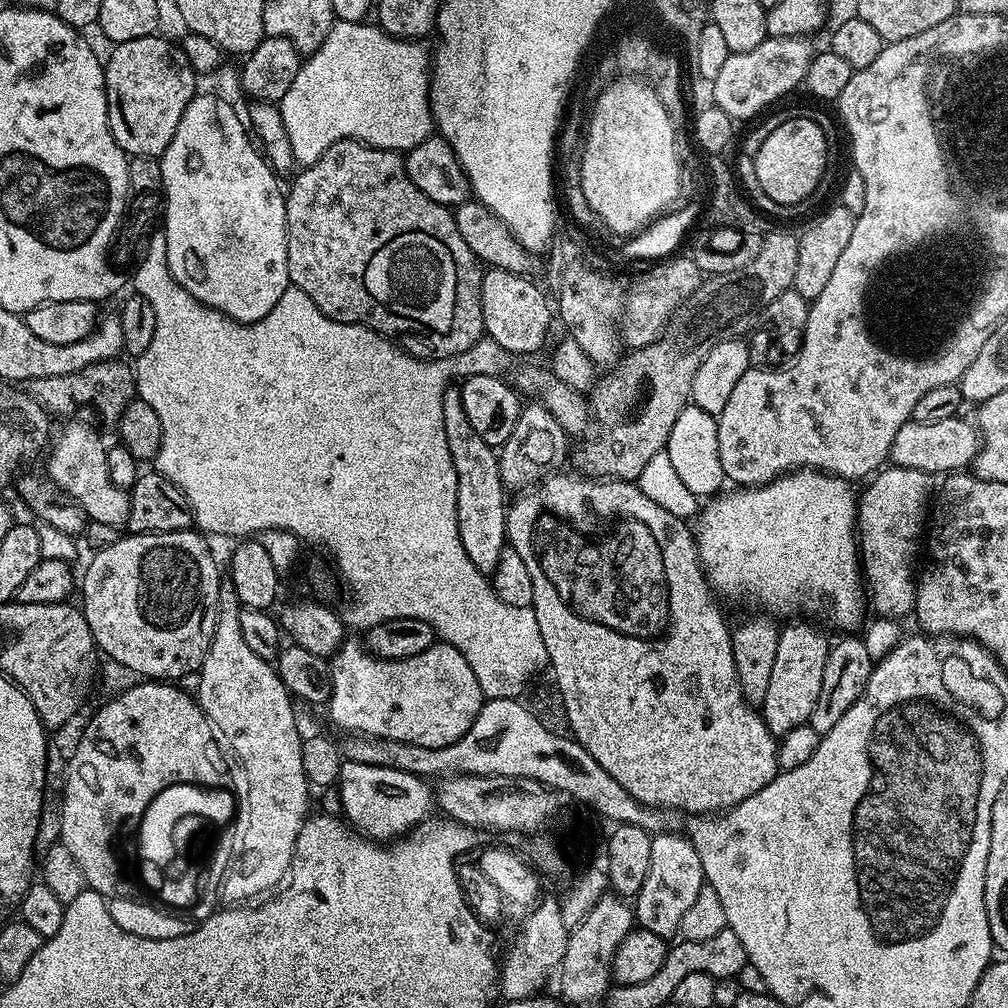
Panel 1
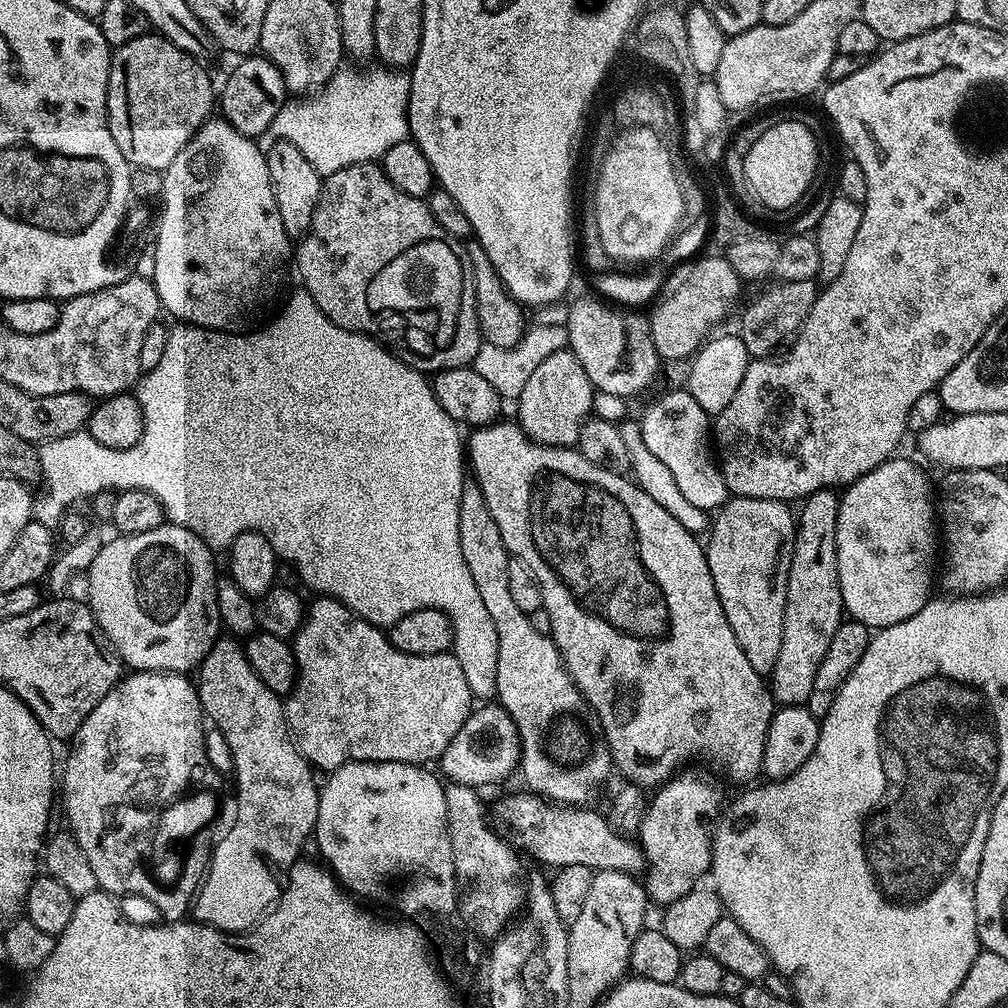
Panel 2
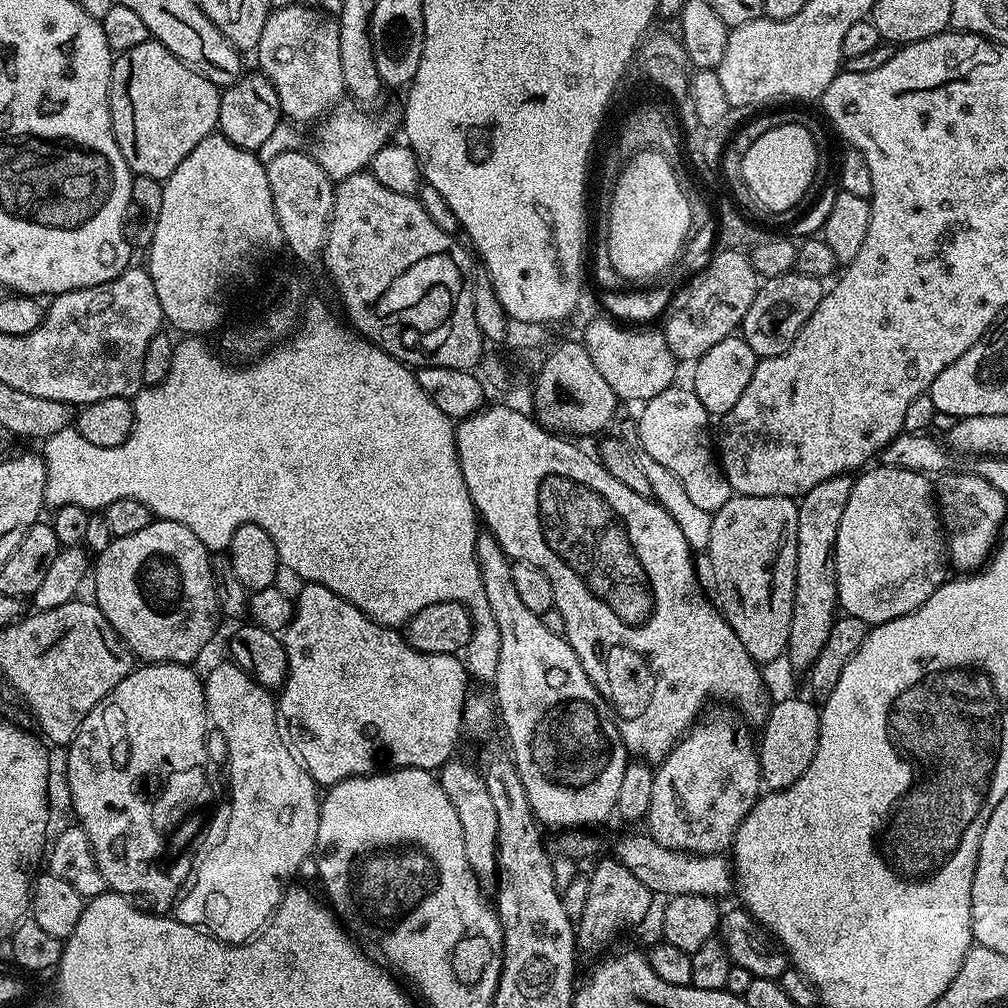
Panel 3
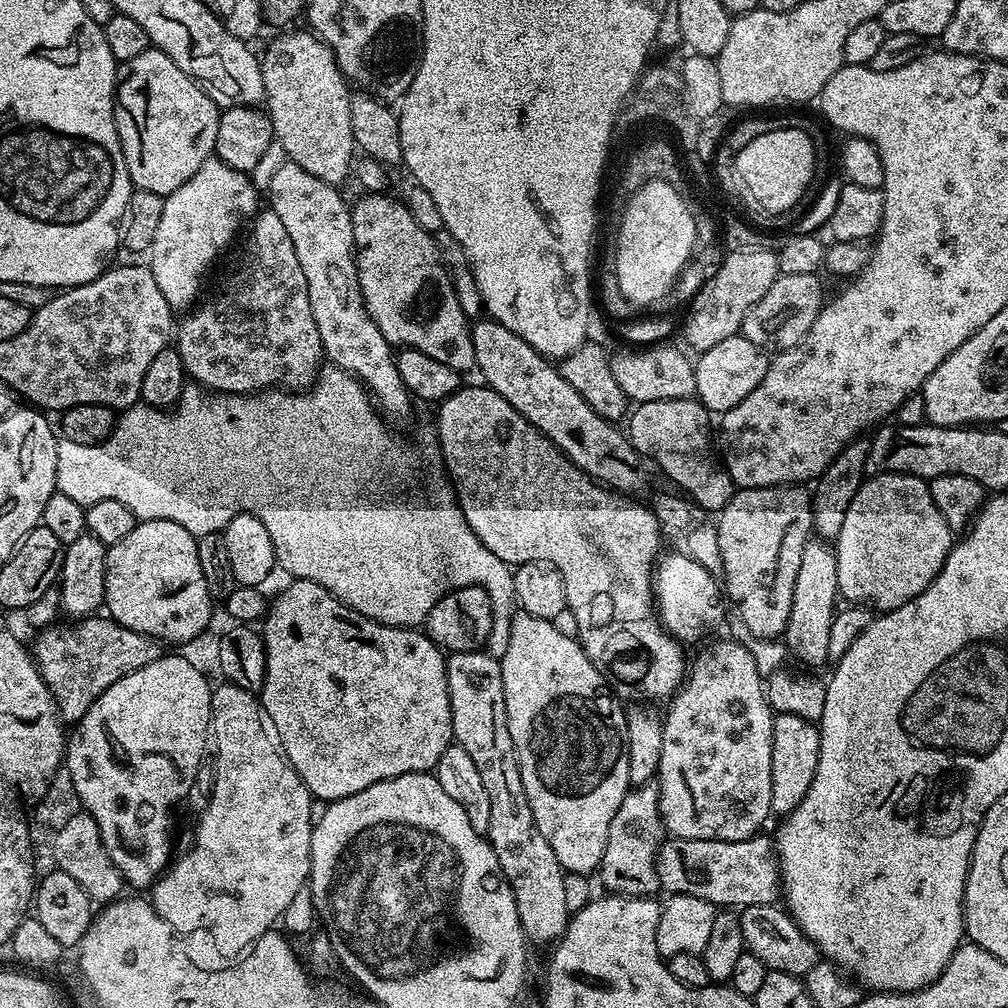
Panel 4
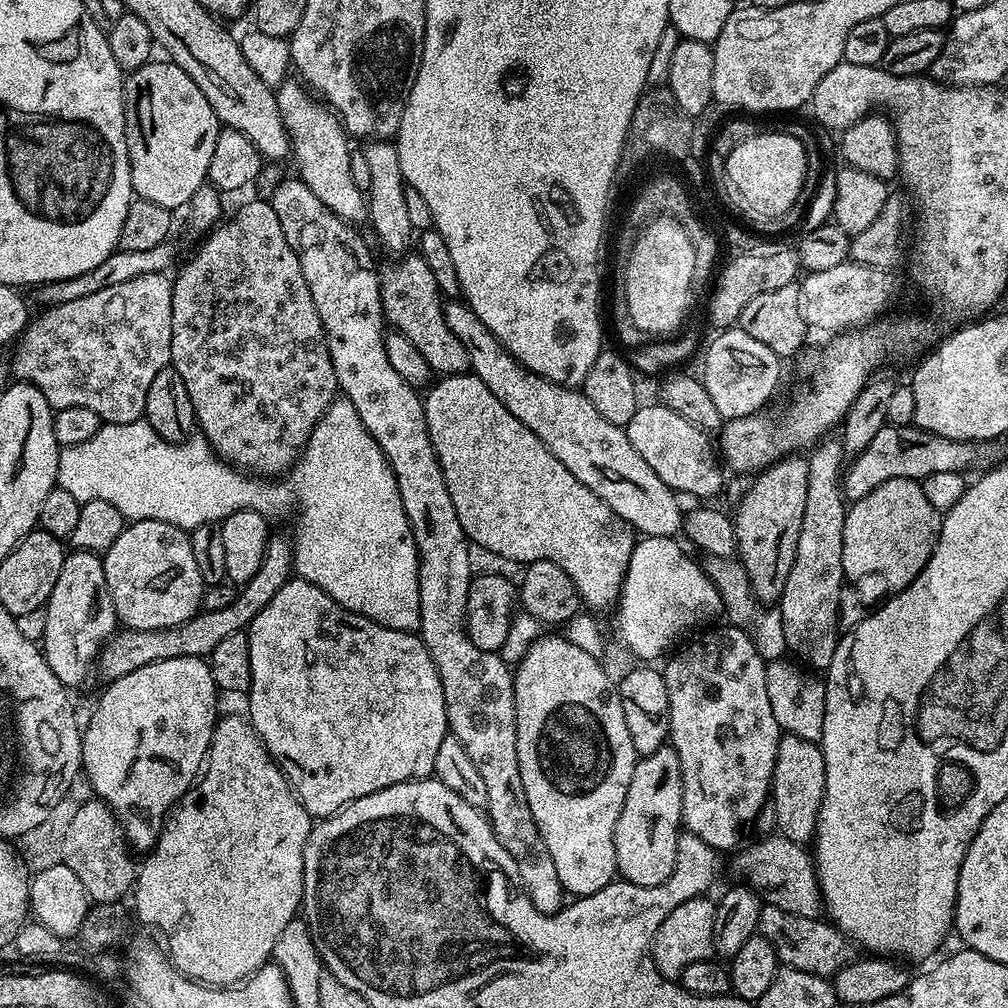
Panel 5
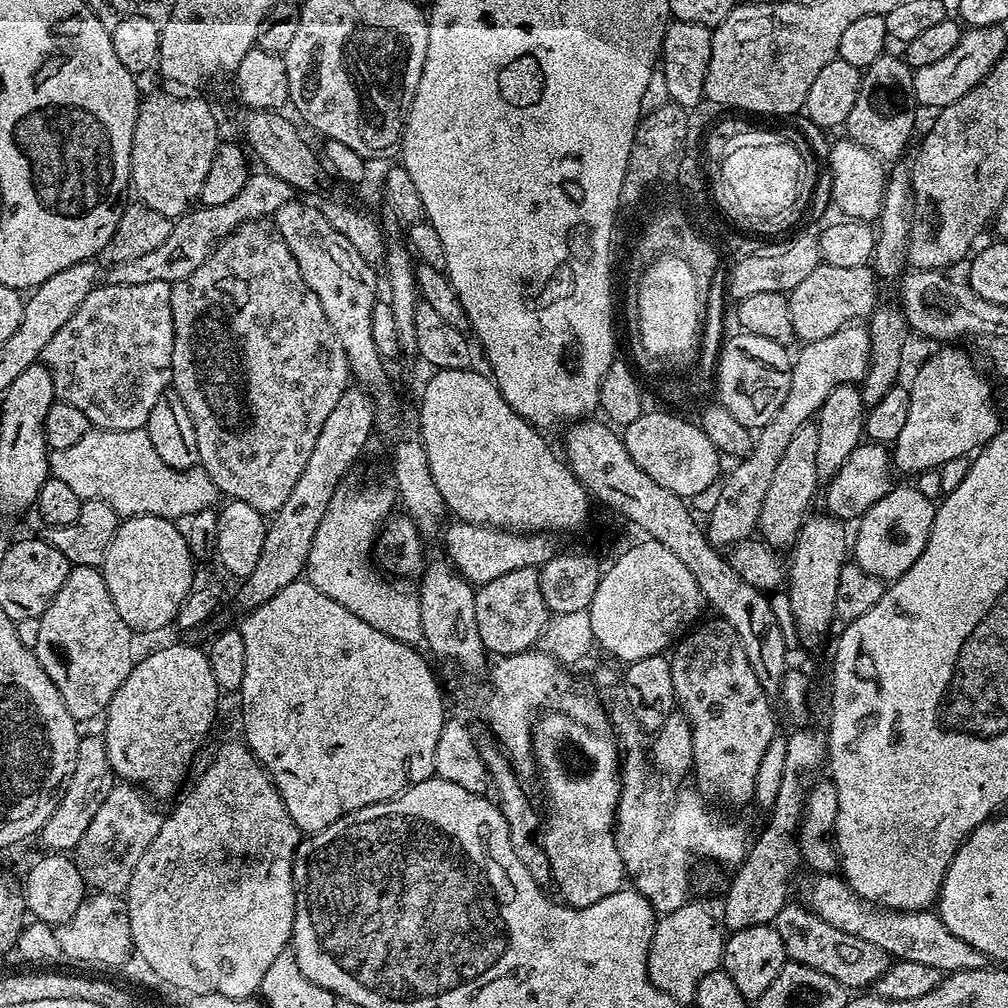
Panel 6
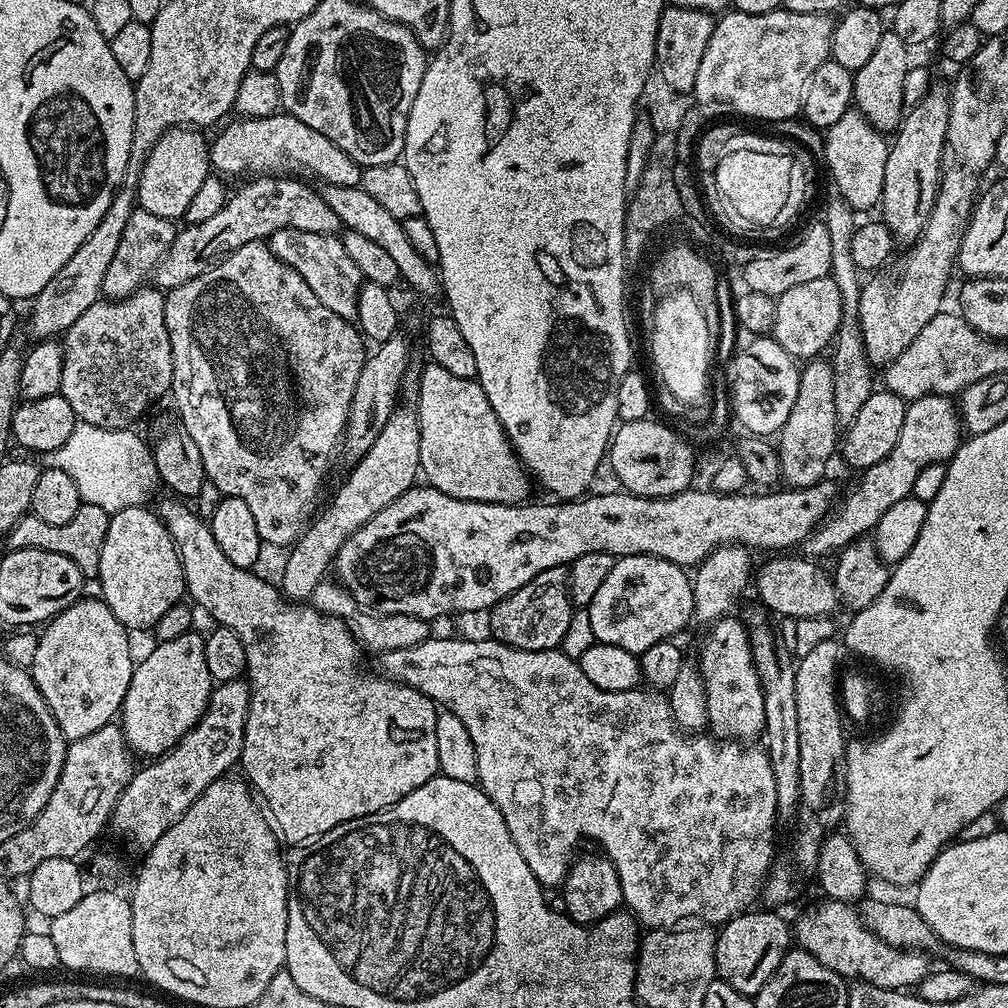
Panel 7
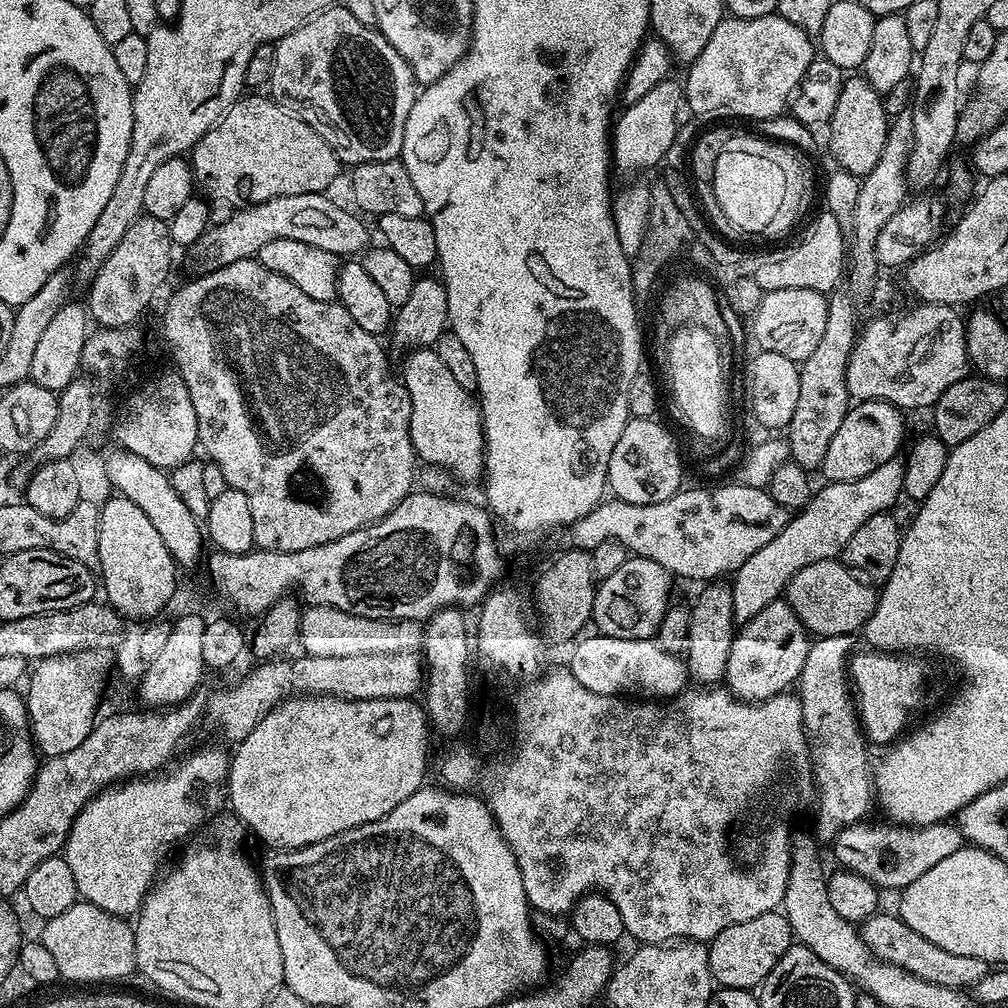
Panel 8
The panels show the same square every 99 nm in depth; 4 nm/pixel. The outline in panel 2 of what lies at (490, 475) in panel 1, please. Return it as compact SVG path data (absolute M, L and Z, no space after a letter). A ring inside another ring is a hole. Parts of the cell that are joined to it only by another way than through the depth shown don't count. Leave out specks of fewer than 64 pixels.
M465 482L462 486L462 498L458 506L458 543L462 545L462 558L474 578L474 586L478 586L478 595L486 605L490 618L494 618L498 630L498 674L496 675L496 696L498 702L510 714L519 730L522 747L522 772L524 780L531 791L547 796L562 804L579 805L580 800L592 788L595 780L600 780L610 772L610 757L603 743L592 745L584 724L580 721L582 701L568 672L560 662L560 652L551 635L536 632L531 624L529 613L518 610L514 598L510 598L510 553L502 542L502 534L498 534L498 522L494 522L494 514L490 514L490 506L486 506L486 498L480 485Z

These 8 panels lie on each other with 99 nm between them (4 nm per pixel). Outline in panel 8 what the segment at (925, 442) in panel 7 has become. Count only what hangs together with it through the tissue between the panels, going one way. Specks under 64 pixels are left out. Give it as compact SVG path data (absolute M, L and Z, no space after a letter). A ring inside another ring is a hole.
M900 458L882 462L882 466L878 466L878 470L870 470L866 478L834 480L823 486L825 488L817 487L808 505L799 509L789 519L787 526L774 539L766 542L766 546L762 546L762 550L750 554L750 558L746 558L746 562L742 562L742 566L731 577L730 587L734 602L733 621L743 622L754 618L754 614L758 614L758 610L765 608L771 600L781 599L785 595L790 578L794 578L794 574L798 574L802 566L837 559L843 553L846 542L850 542L850 537L858 531L858 526L862 526L862 522L874 518L874 514L882 514L895 509L896 499L904 496L904 462Z

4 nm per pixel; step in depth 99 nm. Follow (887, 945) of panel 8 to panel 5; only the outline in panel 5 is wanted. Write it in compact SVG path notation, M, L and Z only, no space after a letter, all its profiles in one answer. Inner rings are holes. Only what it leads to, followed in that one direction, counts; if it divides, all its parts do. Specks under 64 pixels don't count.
M764 904L760 909L759 935L764 936L774 946L776 956L785 968L797 968L815 976L832 978L837 972L853 962L854 945L839 928L817 918L811 920L798 914L790 914L786 910L778 910L774 906Z

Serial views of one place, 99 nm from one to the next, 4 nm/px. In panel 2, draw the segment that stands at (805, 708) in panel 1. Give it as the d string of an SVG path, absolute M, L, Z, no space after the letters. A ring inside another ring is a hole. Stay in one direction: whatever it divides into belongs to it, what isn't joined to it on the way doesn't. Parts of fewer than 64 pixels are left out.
M835 491L813 492L803 501L804 509L798 512L796 541L792 547L792 565L786 582L786 614L782 622L782 650L770 674L772 699L780 706L804 706L818 685L820 663L826 658L830 642L845 615L842 590L839 586L839 568L836 565L836 519L839 516L841 497Z

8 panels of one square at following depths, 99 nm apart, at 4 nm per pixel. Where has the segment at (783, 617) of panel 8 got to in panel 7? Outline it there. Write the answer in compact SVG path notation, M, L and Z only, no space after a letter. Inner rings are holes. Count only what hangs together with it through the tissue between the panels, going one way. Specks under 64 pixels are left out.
M729 614L707 629L700 653L694 657L700 676L706 686L706 710L708 728L711 735L737 742L752 742L764 730L764 707L762 706L762 686L756 673L756 663L750 650L748 629L743 619Z

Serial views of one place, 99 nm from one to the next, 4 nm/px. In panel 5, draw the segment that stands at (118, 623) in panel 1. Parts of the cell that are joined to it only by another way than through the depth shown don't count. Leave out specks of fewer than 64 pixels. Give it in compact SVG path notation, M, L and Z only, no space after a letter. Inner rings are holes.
M137 520L124 527L102 559L116 619L125 629L178 626L201 611L206 585L194 562L192 537L185 529L161 520Z

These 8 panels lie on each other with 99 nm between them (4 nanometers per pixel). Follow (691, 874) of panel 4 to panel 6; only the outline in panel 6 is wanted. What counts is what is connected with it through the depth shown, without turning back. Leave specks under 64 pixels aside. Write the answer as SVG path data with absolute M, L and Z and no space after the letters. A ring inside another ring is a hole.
M822 872L811 878L813 880L804 888L803 903L812 912L818 913L822 922L830 922L834 930L842 930L842 934L854 934L854 938L874 942L874 946L897 960L934 966L934 970L942 974L989 967L990 958L982 954L982 950L974 950L970 942L962 942L958 934L950 934L946 922L942 922L935 911L899 912L896 908L881 908L879 904L872 904L859 896L840 874Z

